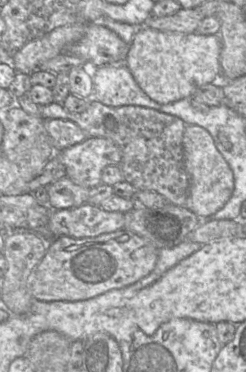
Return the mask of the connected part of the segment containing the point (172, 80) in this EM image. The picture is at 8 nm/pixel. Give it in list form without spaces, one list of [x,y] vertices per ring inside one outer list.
[[[144,25],[136,29],[124,64],[148,97],[168,104],[192,97],[200,86],[216,80],[221,75],[220,52],[218,35],[158,31]]]

